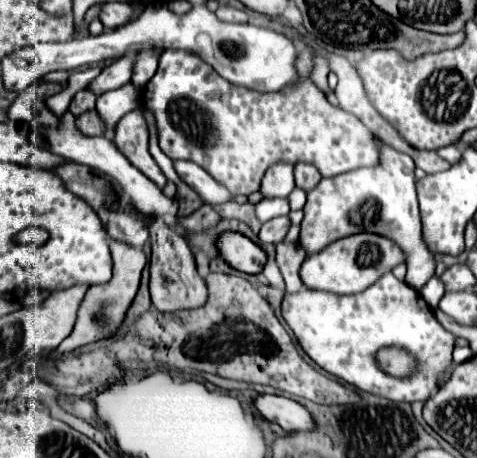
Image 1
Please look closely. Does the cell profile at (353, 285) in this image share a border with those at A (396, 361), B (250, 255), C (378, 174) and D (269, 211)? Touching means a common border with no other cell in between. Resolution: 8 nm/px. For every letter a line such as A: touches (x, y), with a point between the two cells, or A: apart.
A: apart
B: apart
C: touches (362, 232)
D: apart

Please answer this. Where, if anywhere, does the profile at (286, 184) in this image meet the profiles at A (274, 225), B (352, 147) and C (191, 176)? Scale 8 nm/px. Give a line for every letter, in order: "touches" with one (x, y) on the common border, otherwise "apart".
A: apart
B: touches (271, 166)
C: apart

